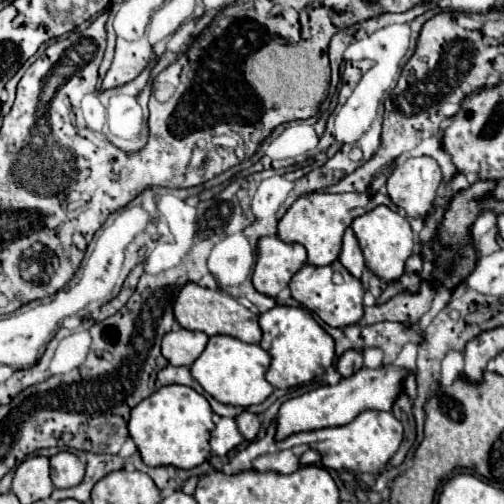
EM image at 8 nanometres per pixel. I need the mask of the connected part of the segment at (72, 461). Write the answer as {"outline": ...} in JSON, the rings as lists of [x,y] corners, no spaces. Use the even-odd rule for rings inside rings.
{"outline":[[[60,451],[60,453],[52,455],[50,465],[52,465],[52,483],[58,489],[78,485],[82,481],[84,469],[86,469],[86,465],[70,451]]]}

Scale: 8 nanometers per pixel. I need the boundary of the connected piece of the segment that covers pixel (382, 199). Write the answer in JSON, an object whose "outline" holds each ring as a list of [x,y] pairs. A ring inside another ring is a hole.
{"outline":[[[308,193],[298,197],[292,207],[286,211],[286,215],[278,223],[278,237],[284,243],[300,243],[308,251],[308,263],[310,265],[330,265],[338,259],[340,247],[342,247],[342,235],[346,227],[350,225],[350,219],[358,217],[360,213],[366,213],[378,205],[386,205],[394,211],[398,211],[396,205],[388,199],[384,193]]]}

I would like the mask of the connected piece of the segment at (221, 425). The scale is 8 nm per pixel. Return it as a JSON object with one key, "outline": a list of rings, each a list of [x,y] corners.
{"outline":[[[220,417],[220,421],[216,423],[216,429],[212,431],[212,439],[210,439],[212,455],[224,457],[228,455],[228,451],[236,449],[242,443],[244,443],[244,437],[238,431],[236,421],[232,417]]]}

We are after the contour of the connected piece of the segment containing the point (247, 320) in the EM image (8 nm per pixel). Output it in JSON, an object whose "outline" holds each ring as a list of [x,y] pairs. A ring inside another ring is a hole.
{"outline":[[[186,283],[176,301],[174,301],[174,317],[180,323],[180,327],[190,331],[202,331],[206,335],[230,335],[244,343],[260,343],[262,331],[258,325],[258,315],[254,315],[250,309],[242,307],[234,297],[230,297],[224,291],[212,291],[204,289],[196,283]]]}

